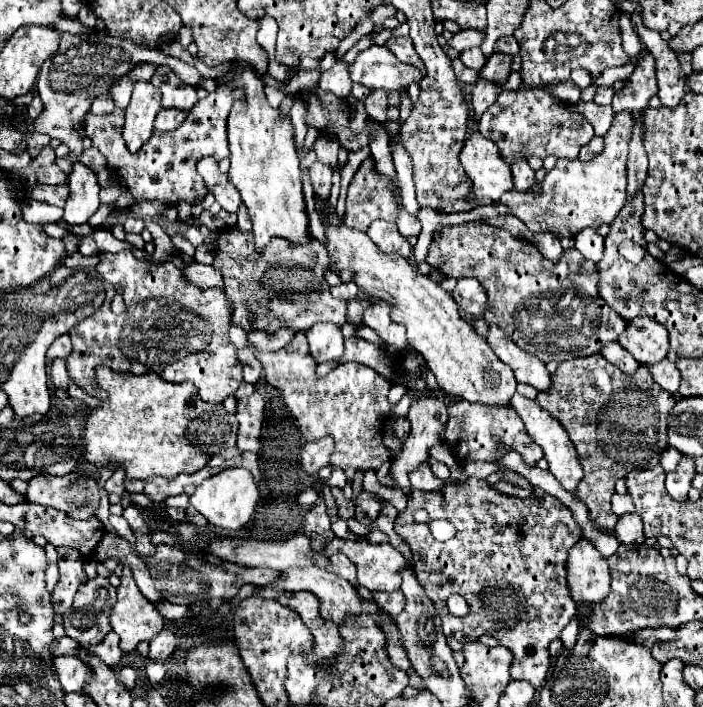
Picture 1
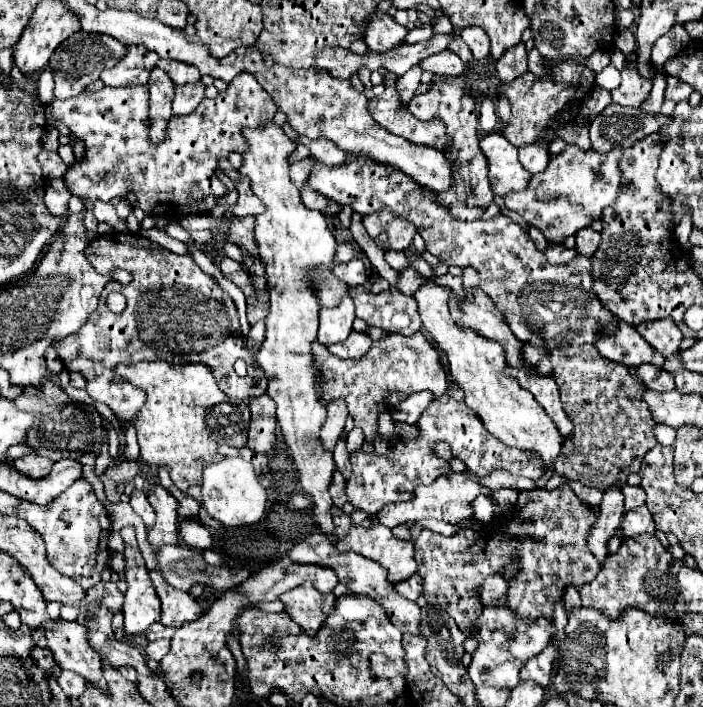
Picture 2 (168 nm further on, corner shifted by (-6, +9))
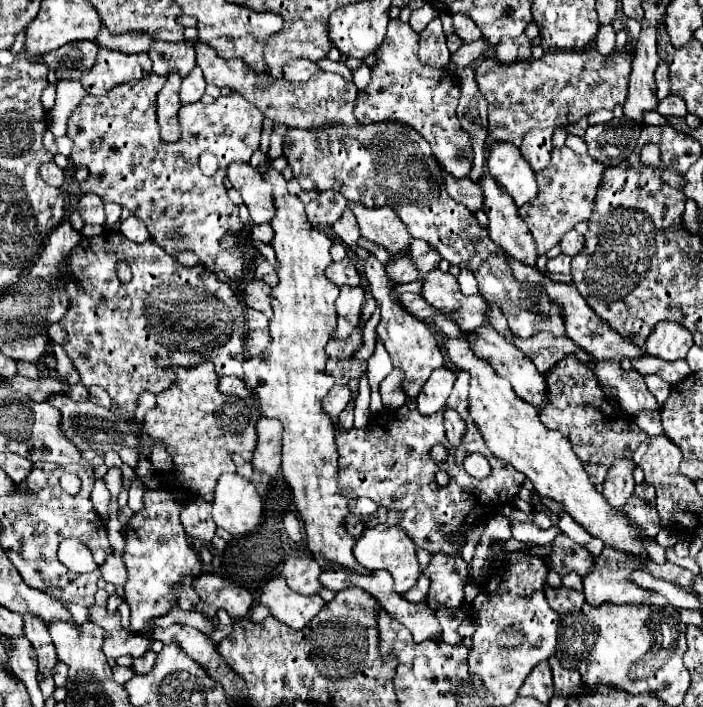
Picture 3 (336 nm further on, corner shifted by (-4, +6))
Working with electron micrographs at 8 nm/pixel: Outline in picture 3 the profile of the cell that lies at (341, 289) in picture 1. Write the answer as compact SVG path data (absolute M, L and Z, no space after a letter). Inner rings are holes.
M345 257L339 263L331 263L327 267L327 277L335 285L359 285L359 273L357 273L357 269L349 257Z

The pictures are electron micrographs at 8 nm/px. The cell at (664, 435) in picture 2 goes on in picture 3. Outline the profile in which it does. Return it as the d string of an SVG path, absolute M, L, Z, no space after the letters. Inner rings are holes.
M639 411L633 415L635 423L647 431L647 435L661 435L663 433L663 427L661 427L661 419L659 419L659 413L653 411L653 413L647 413L647 411Z

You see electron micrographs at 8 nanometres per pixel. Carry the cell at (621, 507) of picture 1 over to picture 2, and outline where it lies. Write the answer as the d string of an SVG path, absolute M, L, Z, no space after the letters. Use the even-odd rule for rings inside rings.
M623 486L621 492L625 496L625 510L633 510L645 504L645 492L641 486Z

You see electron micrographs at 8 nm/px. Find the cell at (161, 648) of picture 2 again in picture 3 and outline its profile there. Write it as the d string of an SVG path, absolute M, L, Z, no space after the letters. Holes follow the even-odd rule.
M147 651L143 657L139 657L139 659L133 659L133 671L137 673L137 675L141 675L141 673L149 673L151 669L153 669L153 663L155 663L155 651Z

